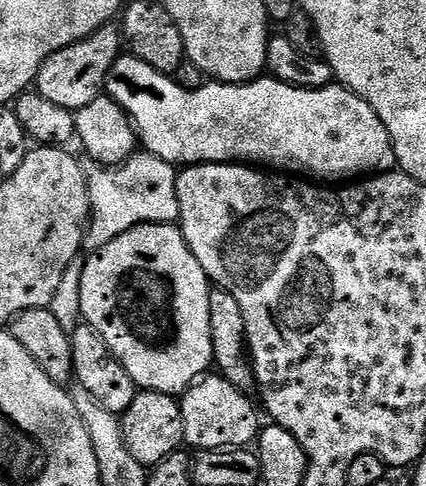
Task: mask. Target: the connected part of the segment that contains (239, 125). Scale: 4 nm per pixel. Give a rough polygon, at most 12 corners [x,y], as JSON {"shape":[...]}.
{"shape":[[123,53],[105,91],[142,150],[311,181],[397,167],[342,85],[181,89]]}

